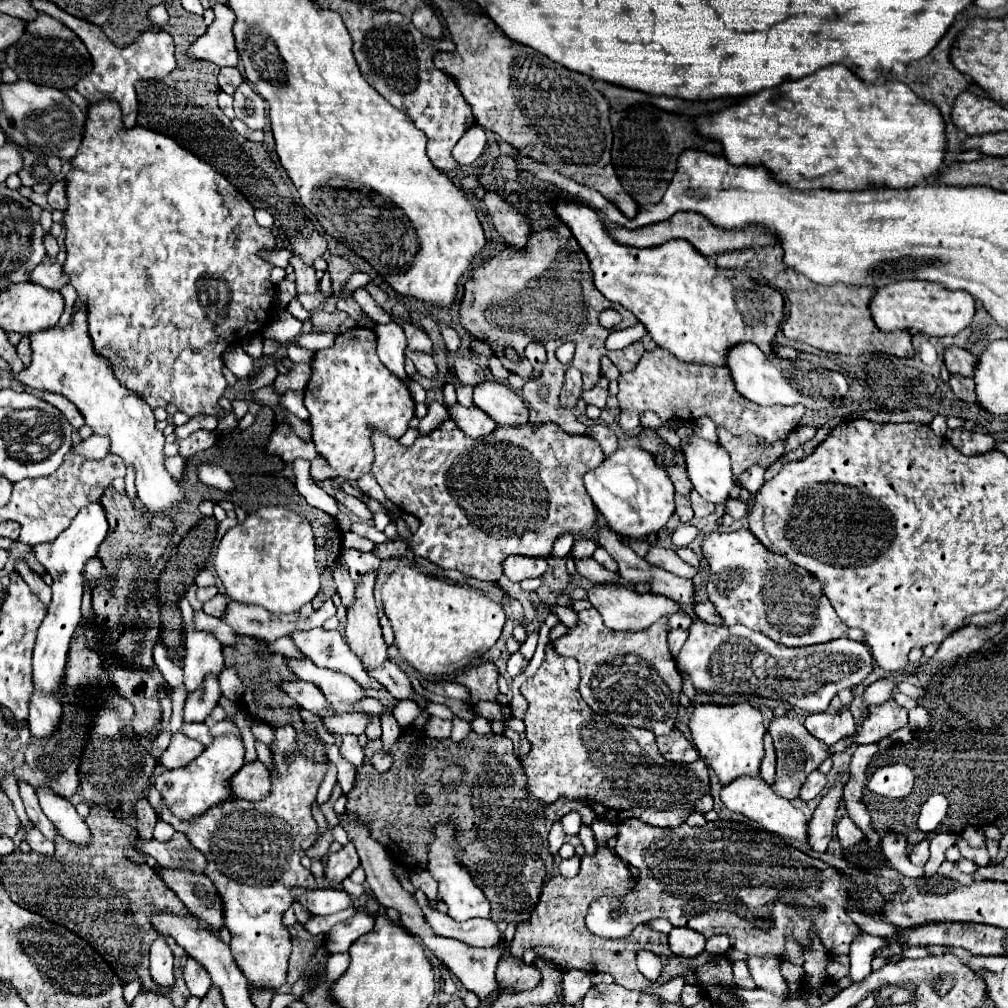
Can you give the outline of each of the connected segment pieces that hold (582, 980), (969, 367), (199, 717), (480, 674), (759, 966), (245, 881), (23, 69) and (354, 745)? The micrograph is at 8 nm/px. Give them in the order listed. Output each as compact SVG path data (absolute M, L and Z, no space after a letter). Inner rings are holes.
M567 970L563 974L563 1002L575 1004L579 1002L587 990L591 988L591 976L585 970Z
M945 348L943 362L953 376L963 376L963 378L973 378L977 366L977 358L971 356L969 352L963 352L963 348Z
M207 680L199 692L191 692L187 696L185 708L183 708L183 722L193 724L193 722L203 722L211 710L217 706L217 700L221 696L221 688L217 680Z
M491 662L467 668L465 672L461 672L455 682L467 686L473 694L473 702L479 700L497 700L499 694L499 668Z
M749 956L747 958L747 964L751 968L751 976L755 980L755 984L765 990L765 992L771 992L775 994L777 998L781 1000L787 1000L789 998L789 988L787 988L787 982L785 978L781 976L779 972L779 964L781 964L781 958L759 958L759 956Z
M283 726L275 730L275 748L273 748L273 762L277 768L277 776L273 776L273 788L271 796L259 802L249 802L241 798L225 800L223 804L217 804L207 812L207 816L201 816L201 820L195 820L195 824L183 824L181 820L175 820L171 816L169 808L165 804L161 806L159 818L173 824L175 830L189 836L189 840L207 856L207 876L217 886L219 894L223 896L225 906L225 926L231 932L231 952L237 962L237 966L243 970L247 980L257 988L275 988L283 986L287 982L287 966L291 956L291 936L287 926L283 924L283 912L295 902L295 890L317 890L315 876L309 868L303 868L301 864L301 842L317 832L317 824L311 816L311 804L315 802L317 788L327 772L327 764L317 764L303 756L295 742L295 730L293 726ZM285 756L291 756L291 762L285 762Z
M45 14L37 16L33 22L27 22L23 38L7 50L7 64L17 72L19 78L31 80L41 86L53 86L59 90L73 88L83 76L93 70L91 56L79 36L53 16Z
M351 734L343 736L343 738L341 738L341 746L339 746L339 750L341 750L343 758L349 760L355 768L359 768L359 766L363 764L365 754L363 754L363 748L359 746L359 742L357 742L355 736L351 736Z

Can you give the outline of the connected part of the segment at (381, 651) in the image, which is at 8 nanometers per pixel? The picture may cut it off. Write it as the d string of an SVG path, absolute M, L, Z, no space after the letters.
M367 574L355 590L357 602L347 610L345 638L365 668L379 668L387 662L387 644L383 640L377 606L373 600L375 574Z

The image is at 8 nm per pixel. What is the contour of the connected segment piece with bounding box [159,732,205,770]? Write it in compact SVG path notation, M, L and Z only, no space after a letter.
M175 732L169 748L159 756L159 762L167 770L181 768L181 766L187 766L191 760L195 760L203 750L205 750L205 746L199 744L197 740L185 736L183 732Z

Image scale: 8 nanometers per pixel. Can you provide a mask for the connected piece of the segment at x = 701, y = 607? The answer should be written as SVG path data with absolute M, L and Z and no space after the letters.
M707 601L705 603L697 603L693 607L693 611L699 619L707 623L715 624L718 626L722 625L722 619L710 601Z

